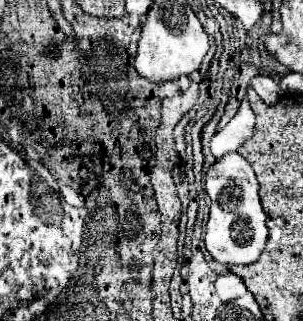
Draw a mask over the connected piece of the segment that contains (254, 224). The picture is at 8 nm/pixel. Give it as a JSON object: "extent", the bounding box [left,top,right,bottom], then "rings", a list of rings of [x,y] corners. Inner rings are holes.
{"extent":[205,152,267,266],"rings":[[[229,152],[209,166],[205,178],[205,190],[211,198],[209,222],[205,232],[205,246],[209,254],[229,266],[229,264],[251,264],[265,250],[267,226],[265,212],[259,200],[259,182],[251,164],[237,152]]]}

